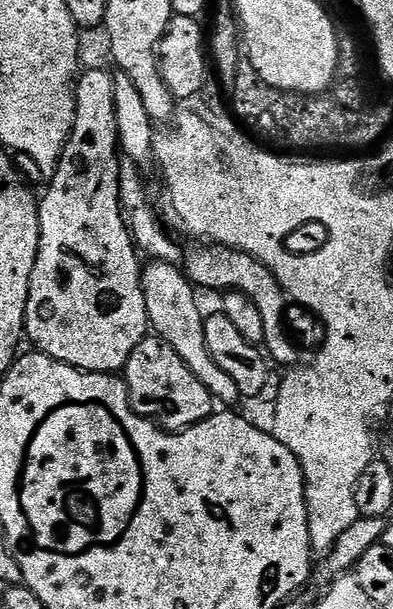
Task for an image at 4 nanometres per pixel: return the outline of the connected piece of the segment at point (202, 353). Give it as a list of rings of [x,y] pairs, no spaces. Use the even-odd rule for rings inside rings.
[[[152,260],[143,267],[140,283],[146,298],[148,325],[154,331],[155,337],[170,344],[170,348],[178,352],[182,364],[186,364],[186,368],[190,368],[190,372],[194,372],[194,376],[202,380],[202,388],[210,392],[213,400],[219,405],[221,402],[224,405],[221,407],[224,408],[235,407],[232,405],[241,401],[240,389],[238,384],[234,384],[234,380],[230,380],[230,376],[226,376],[226,372],[222,372],[222,368],[218,368],[214,356],[210,356],[210,348],[206,348],[206,314],[205,311],[200,311],[200,302],[196,299],[197,287],[189,282],[187,274],[179,265],[170,265],[172,264],[166,260]]]

